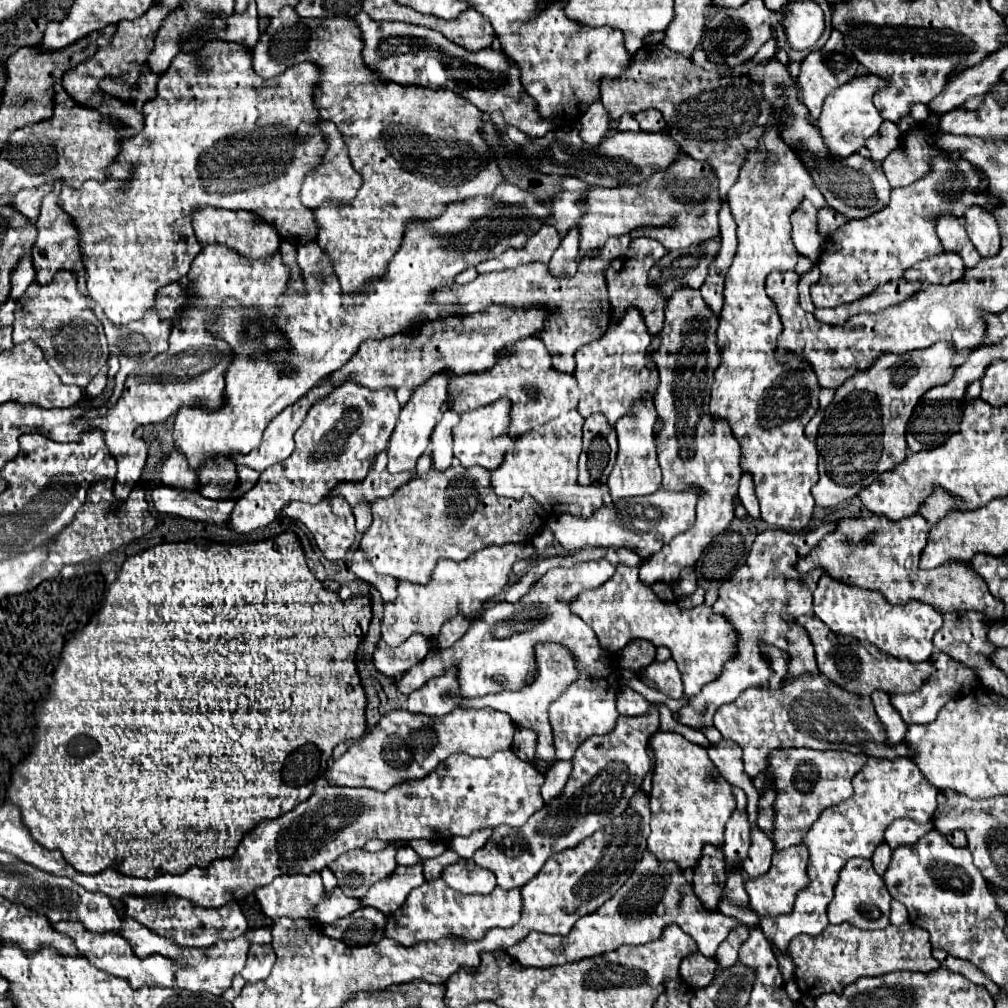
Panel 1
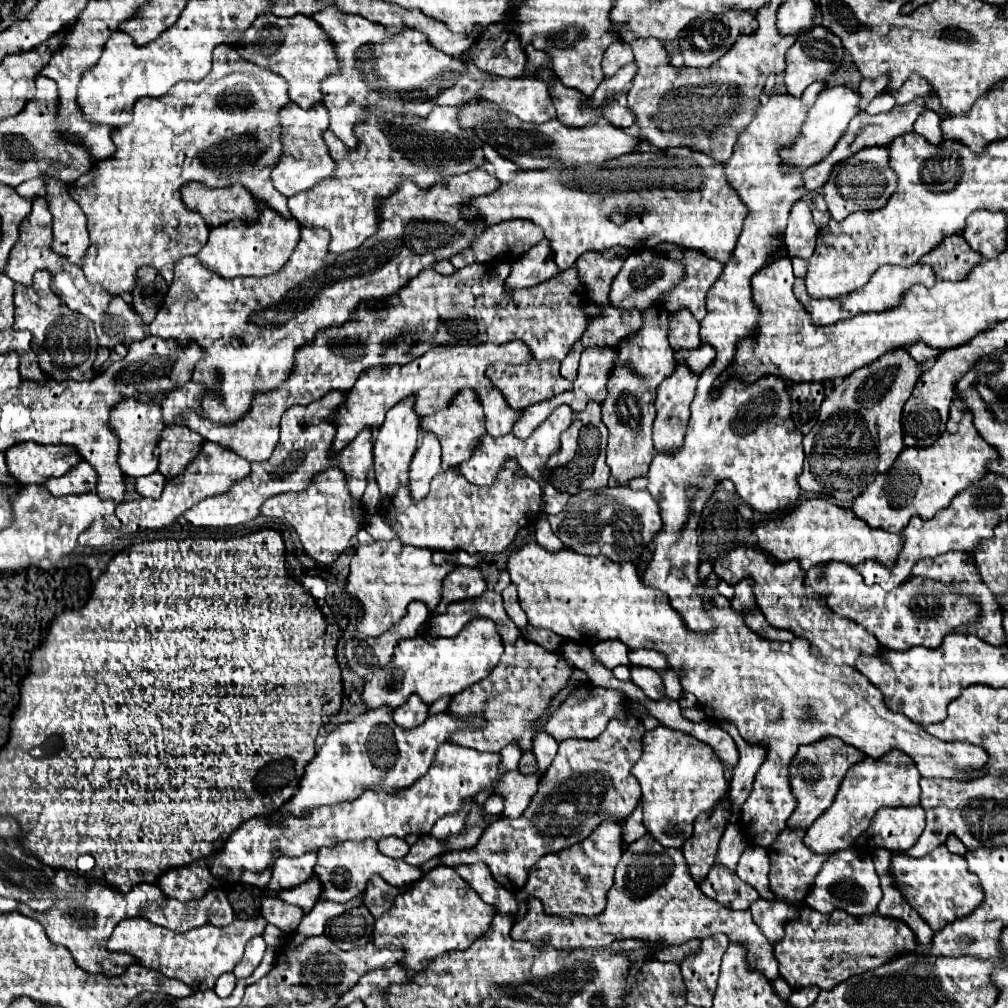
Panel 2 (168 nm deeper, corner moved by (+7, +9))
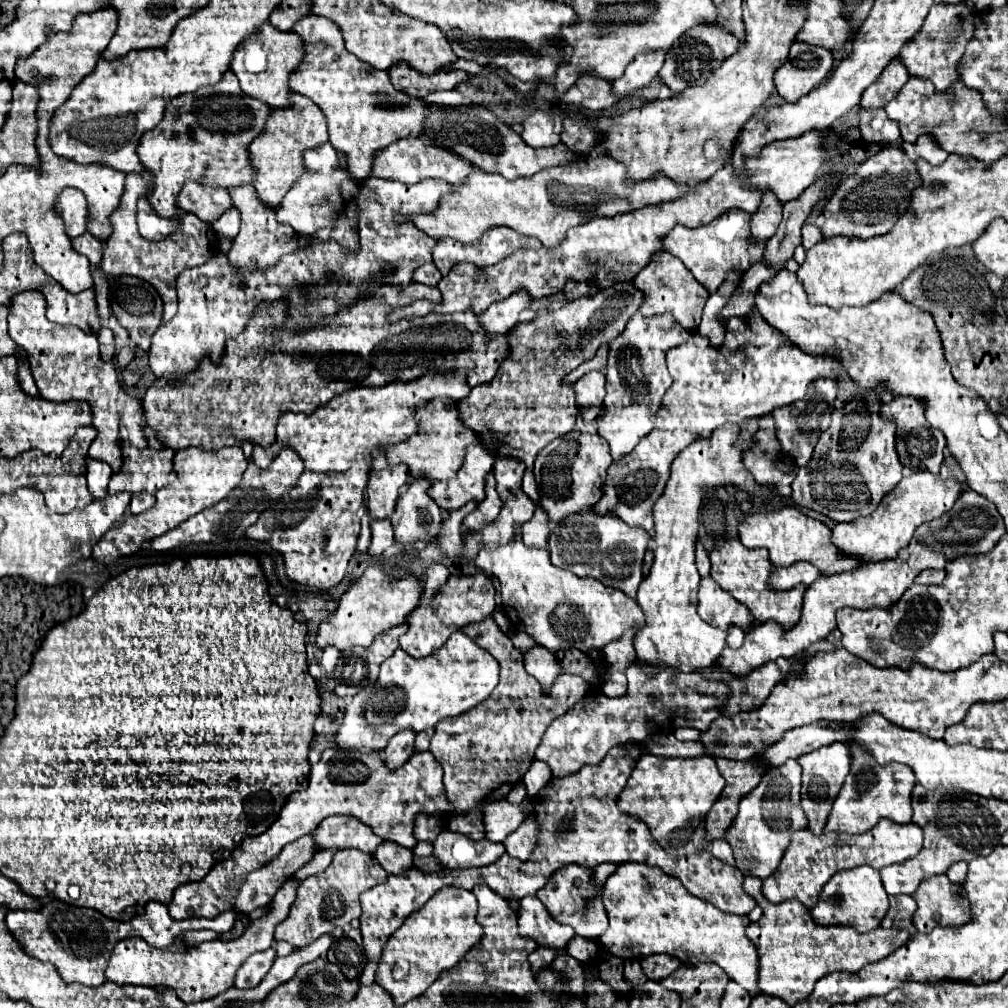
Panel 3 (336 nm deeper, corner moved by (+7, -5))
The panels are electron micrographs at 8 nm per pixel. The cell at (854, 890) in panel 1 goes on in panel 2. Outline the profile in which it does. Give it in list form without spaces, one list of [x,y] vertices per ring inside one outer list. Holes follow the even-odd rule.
[[[855,849],[833,853],[825,861],[823,869],[817,873],[811,893],[805,897],[805,903],[819,913],[831,913],[835,909],[843,909],[847,913],[855,913],[857,917],[861,917],[863,913],[875,913],[879,901],[881,901],[881,887],[873,859],[871,855],[859,853]]]

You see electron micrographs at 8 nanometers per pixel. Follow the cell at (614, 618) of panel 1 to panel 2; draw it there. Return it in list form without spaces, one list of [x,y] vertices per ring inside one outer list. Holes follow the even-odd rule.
[[[529,541],[511,551],[511,555],[507,557],[507,573],[511,575],[511,583],[517,585],[521,609],[527,613],[531,625],[551,629],[557,635],[579,641],[589,647],[597,641],[617,637],[629,649],[655,649],[665,653],[673,667],[683,667],[683,689],[697,697],[697,705],[705,711],[705,715],[711,721],[735,723],[745,741],[767,745],[767,757],[761,769],[757,771],[753,789],[745,805],[741,807],[739,827],[743,827],[741,831],[749,845],[771,847],[771,843],[785,829],[787,819],[795,811],[795,795],[791,793],[787,763],[791,763],[793,755],[803,743],[813,743],[821,737],[833,735],[875,759],[883,757],[891,749],[899,749],[915,761],[921,777],[943,777],[953,781],[967,781],[975,771],[981,771],[987,765],[989,755],[983,747],[973,745],[969,741],[941,741],[929,735],[907,715],[887,709],[881,691],[875,685],[871,685],[869,679],[863,677],[855,667],[831,665],[819,659],[811,651],[809,641],[801,637],[795,637],[793,641],[769,641],[759,637],[743,623],[743,619],[731,607],[729,599],[725,599],[723,595],[715,595],[713,599],[705,601],[707,615],[717,623],[717,629],[715,633],[703,637],[703,633],[691,633],[689,629],[683,629],[683,619],[667,605],[667,599],[655,597],[655,589],[641,585],[641,579],[633,563],[615,565],[613,561],[607,561],[607,557],[577,555],[569,549],[549,551],[541,547],[537,541]],[[579,565],[591,565],[591,569],[585,571]]]

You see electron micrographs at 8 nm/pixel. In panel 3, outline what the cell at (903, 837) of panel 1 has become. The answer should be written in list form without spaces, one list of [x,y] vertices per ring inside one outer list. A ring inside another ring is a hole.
[[[881,819],[871,831],[863,835],[811,835],[811,831],[803,829],[791,837],[791,843],[773,875],[763,881],[763,895],[771,903],[781,903],[787,899],[801,901],[807,909],[813,909],[819,891],[831,879],[833,873],[871,865],[875,869],[883,869],[893,863],[903,863],[913,859],[923,847],[923,829],[915,823],[891,823],[889,819]]]

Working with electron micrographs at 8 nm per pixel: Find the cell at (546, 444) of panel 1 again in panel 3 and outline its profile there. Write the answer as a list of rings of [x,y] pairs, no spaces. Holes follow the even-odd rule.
[[[481,443],[469,445],[465,461],[455,477],[435,481],[429,489],[441,509],[459,509],[469,501],[485,499],[485,477],[493,469],[493,455]]]

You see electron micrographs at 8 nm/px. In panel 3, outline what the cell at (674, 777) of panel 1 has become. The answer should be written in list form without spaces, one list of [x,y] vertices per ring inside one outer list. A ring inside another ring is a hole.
[[[651,753],[641,755],[625,789],[619,795],[619,809],[647,823],[653,839],[669,855],[697,853],[705,845],[703,819],[723,791],[723,777],[709,757],[667,759]]]

